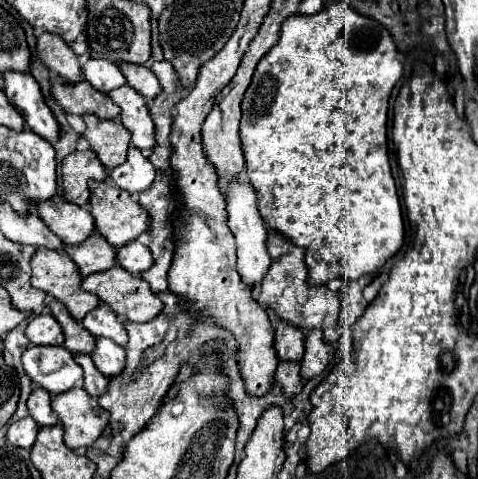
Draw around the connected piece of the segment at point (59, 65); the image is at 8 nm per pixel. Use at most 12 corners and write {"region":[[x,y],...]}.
{"region":[[59,35],[37,37],[39,59],[69,83],[83,79],[77,55]]}

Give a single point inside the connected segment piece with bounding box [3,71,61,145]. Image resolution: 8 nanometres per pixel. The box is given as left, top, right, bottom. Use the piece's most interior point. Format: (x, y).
(22, 90)

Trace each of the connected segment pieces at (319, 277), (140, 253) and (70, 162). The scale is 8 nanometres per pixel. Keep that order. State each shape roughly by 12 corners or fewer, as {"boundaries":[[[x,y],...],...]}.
{"boundaries":[[[287,17],[241,103],[249,183],[309,281],[403,245],[393,35]],[[139,241],[117,249],[117,263],[133,275],[151,269],[151,251]],[[93,151],[63,159],[63,199],[89,207],[91,179],[107,179]]]}

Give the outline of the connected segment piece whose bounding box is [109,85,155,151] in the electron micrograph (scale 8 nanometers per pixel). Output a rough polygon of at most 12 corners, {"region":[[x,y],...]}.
{"region":[[129,85],[109,93],[141,151],[155,147],[145,99]]}

